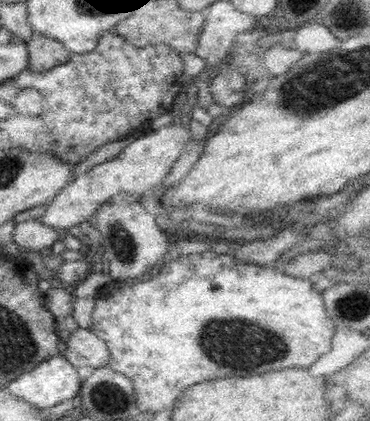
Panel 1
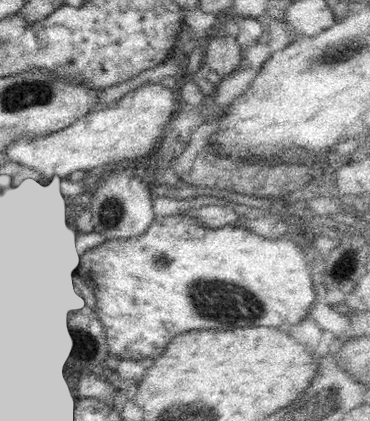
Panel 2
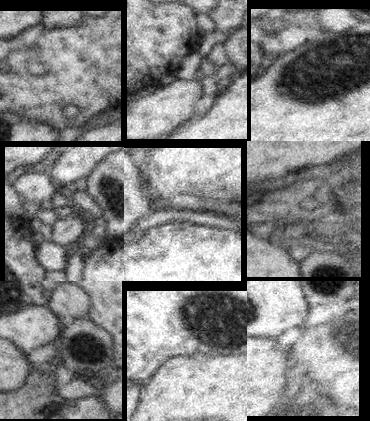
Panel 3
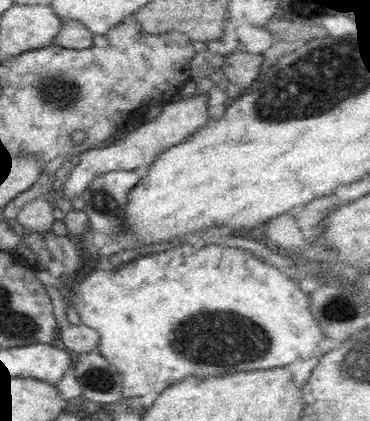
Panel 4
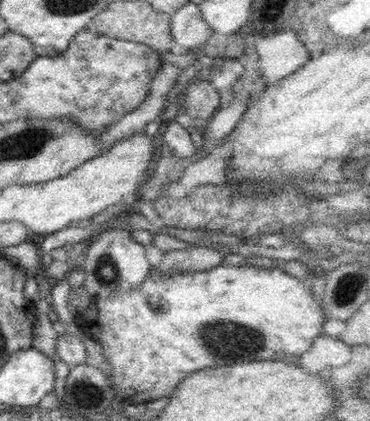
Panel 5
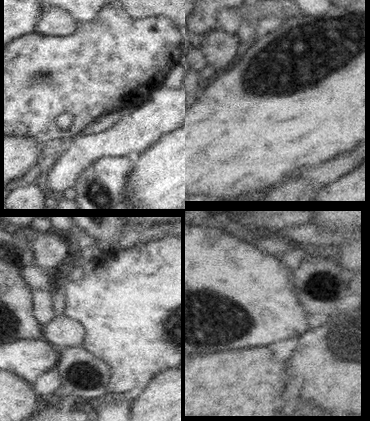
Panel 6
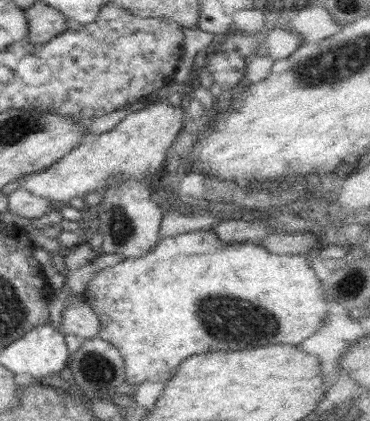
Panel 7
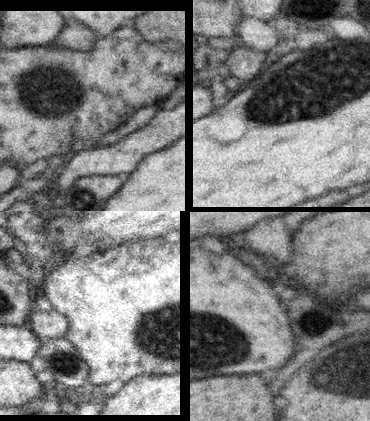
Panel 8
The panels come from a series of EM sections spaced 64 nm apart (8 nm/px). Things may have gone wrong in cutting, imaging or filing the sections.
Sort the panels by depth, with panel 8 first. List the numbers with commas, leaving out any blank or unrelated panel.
8, 4, 6, 3, 1, 7, 2, 5

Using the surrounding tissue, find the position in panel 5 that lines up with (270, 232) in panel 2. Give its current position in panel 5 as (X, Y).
(265, 269)

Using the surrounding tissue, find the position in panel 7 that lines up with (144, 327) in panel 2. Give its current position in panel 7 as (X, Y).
(162, 349)

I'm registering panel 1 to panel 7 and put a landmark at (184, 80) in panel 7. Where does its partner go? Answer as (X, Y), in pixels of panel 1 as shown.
(182, 106)

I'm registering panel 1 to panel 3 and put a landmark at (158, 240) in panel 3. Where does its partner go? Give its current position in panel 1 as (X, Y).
(173, 272)

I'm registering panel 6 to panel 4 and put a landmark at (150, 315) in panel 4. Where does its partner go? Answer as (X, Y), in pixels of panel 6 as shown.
(132, 309)

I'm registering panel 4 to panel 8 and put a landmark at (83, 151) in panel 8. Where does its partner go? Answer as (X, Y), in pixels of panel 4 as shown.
(94, 148)

